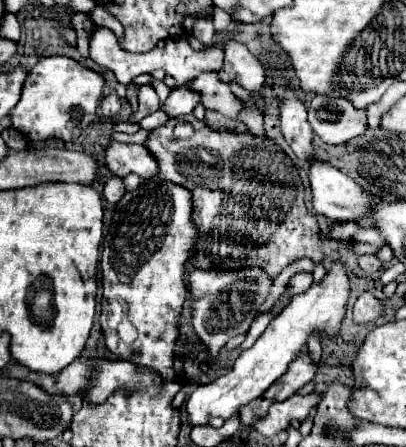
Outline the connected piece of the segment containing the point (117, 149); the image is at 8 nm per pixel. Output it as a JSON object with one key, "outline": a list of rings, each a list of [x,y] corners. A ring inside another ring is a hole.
{"outline":[[[110,143],[104,151],[104,165],[118,177],[136,173],[142,179],[148,179],[158,171],[158,163],[148,149],[134,143]]]}

